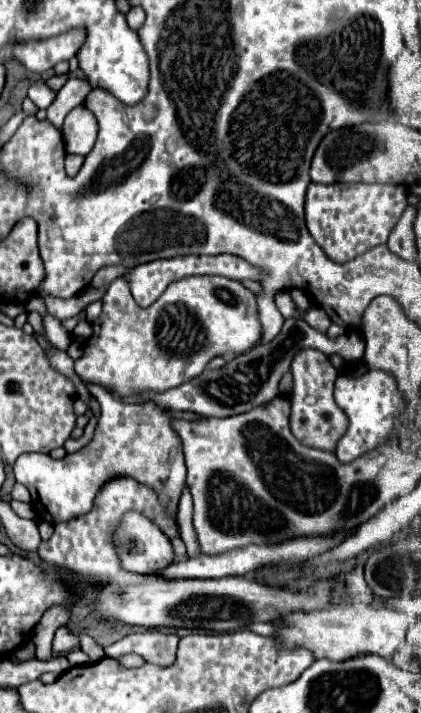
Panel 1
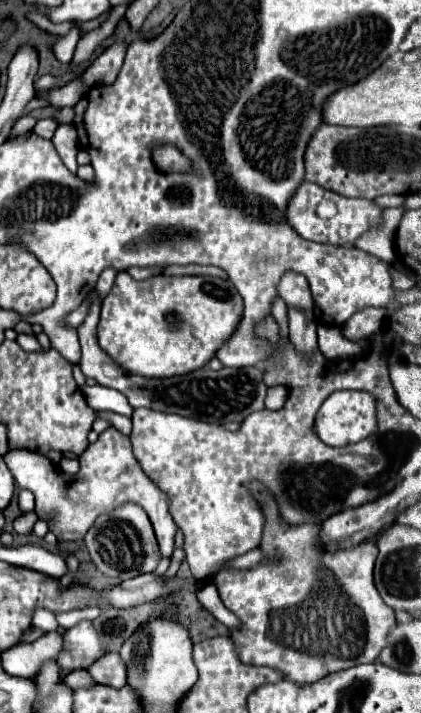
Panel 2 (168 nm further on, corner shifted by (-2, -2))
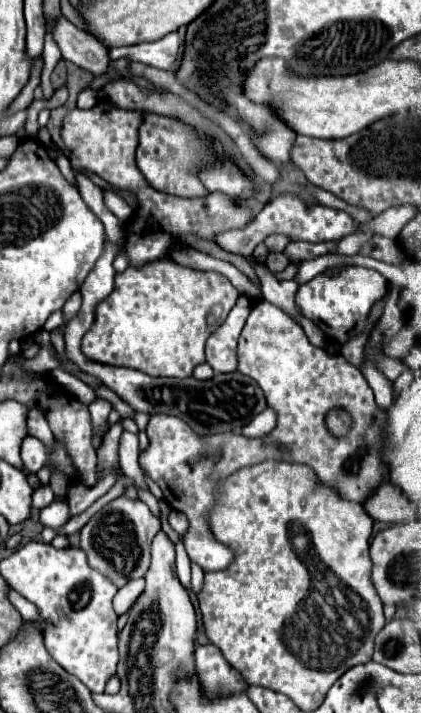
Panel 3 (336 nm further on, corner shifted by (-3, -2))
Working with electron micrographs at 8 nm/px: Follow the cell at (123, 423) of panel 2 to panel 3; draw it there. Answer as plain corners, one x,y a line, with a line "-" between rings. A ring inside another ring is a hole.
123,432
121,434
121,446
119,446
119,458
121,458
123,472
125,472
125,476
129,476
131,480
134,480
137,487
149,490
144,479
143,470
137,464
137,456
139,456
139,440
137,440
137,434

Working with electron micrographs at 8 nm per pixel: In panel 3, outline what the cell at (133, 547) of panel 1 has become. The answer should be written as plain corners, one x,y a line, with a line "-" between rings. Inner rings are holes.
115,498
103,506
81,530
81,550
87,554
87,562
107,576
117,588
129,580
145,576
151,562
151,540
159,532
161,522
151,514
141,500

